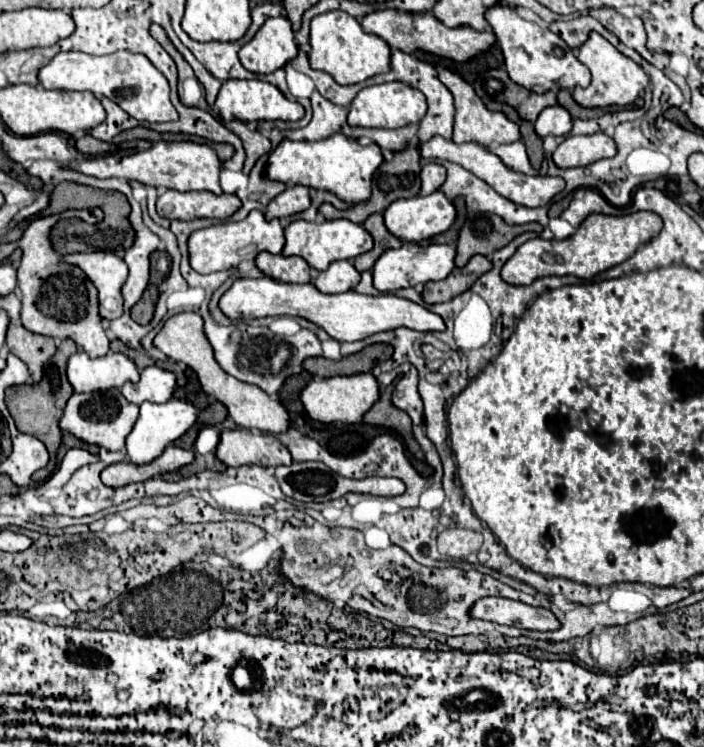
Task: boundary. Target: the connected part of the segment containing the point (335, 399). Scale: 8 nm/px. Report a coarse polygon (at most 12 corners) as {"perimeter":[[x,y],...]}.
{"perimeter":[[371,373],[313,377],[301,391],[311,419],[361,423],[379,399]]}

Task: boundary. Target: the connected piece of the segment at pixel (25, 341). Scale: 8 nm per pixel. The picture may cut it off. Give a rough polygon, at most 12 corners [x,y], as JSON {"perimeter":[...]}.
{"perimeter":[[13,323],[7,347],[29,367],[35,383],[57,349],[53,337]]}

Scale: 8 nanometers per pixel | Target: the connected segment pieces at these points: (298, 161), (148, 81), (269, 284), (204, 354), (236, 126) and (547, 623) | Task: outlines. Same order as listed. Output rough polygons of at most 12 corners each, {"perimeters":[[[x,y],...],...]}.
{"perimeters":[[[343,133],[283,139],[267,177],[325,189],[371,197],[379,145]],[[57,53],[45,89],[109,97],[147,123],[177,121],[169,83],[141,53]],[[273,277],[237,279],[221,297],[231,319],[293,315],[337,341],[399,327],[445,331],[409,299]],[[179,313],[155,337],[189,365],[203,391],[243,429],[289,431],[291,419],[261,387],[225,373],[199,313]],[[231,121],[247,151],[243,173],[253,169],[261,155],[271,151],[263,133],[251,131],[247,123]],[[503,597],[471,607],[475,619],[533,631],[557,631],[559,619],[543,607]]]}

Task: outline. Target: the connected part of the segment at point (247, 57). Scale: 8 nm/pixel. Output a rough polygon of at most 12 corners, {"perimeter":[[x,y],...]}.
{"perimeter":[[267,19],[239,49],[245,69],[267,75],[293,61],[291,21]]}

